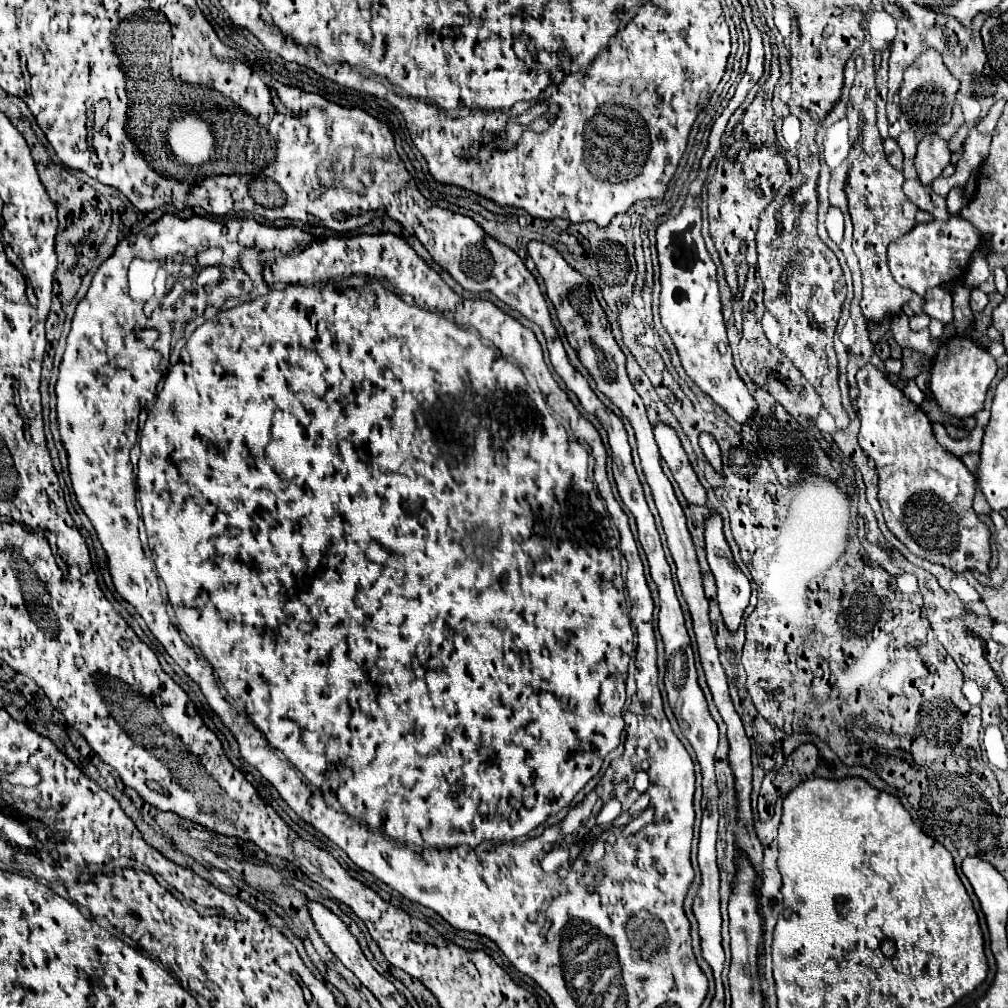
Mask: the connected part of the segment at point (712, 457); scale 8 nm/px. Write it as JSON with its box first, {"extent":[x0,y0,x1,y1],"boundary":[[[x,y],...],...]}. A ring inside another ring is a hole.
{"extent":[700,433,722,473],"boundary":[[[702,433],[700,435],[700,447],[702,447],[706,459],[710,461],[710,465],[714,467],[714,471],[720,473],[722,471],[722,461],[720,461],[720,447],[718,447],[716,439],[710,433]]]}

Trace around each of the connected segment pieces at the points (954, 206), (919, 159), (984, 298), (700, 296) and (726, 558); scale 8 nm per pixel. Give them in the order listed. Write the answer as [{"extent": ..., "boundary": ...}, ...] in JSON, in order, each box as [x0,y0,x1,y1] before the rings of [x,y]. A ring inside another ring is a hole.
[{"extent":[946,189,968,215],"boundary":[[[952,189],[952,191],[948,193],[948,197],[946,197],[946,207],[948,207],[948,213],[950,213],[950,215],[958,215],[960,209],[962,209],[966,203],[968,203],[968,199],[966,199],[966,195],[964,195],[962,189]]]},{"extent":[916,135,950,185],"boundary":[[[926,135],[920,139],[918,143],[918,151],[916,151],[916,171],[918,171],[918,179],[924,185],[930,185],[936,177],[940,177],[942,169],[950,163],[950,149],[948,143],[944,139],[940,139],[938,135]]]},{"extent":[970,289,988,311],"boundary":[[[974,289],[972,295],[970,295],[972,311],[982,311],[986,307],[986,303],[988,303],[988,295],[984,291],[980,291],[980,289]]]},{"extent":[656,199,756,423],"boundary":[[[686,199],[680,213],[656,229],[656,247],[660,261],[660,317],[668,329],[684,371],[712,397],[730,417],[746,423],[756,415],[756,399],[732,365],[732,351],[726,339],[726,325],[720,311],[720,293],[716,283],[716,265],[712,263],[702,233],[700,199]]]},{"extent":[706,511,750,631],"boundary":[[[712,511],[710,513],[710,519],[706,521],[706,553],[708,553],[708,565],[712,569],[712,575],[714,575],[714,581],[716,581],[716,599],[718,599],[718,607],[720,607],[720,613],[722,613],[722,619],[724,619],[724,625],[728,631],[736,631],[738,625],[741,623],[741,619],[744,615],[744,611],[748,606],[748,599],[750,599],[750,581],[746,579],[746,575],[736,567],[734,563],[734,557],[732,557],[732,551],[724,539],[724,533],[722,533],[722,517]]]}]

